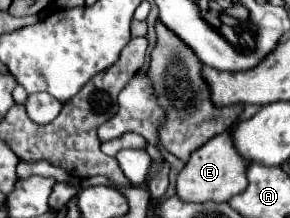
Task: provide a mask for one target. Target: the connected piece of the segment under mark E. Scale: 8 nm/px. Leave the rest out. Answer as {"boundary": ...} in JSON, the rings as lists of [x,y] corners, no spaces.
{"boundary":[[[227,130],[191,154],[189,162],[177,176],[177,196],[183,202],[227,202],[231,196],[247,188],[247,166],[249,164],[235,152]]]}

